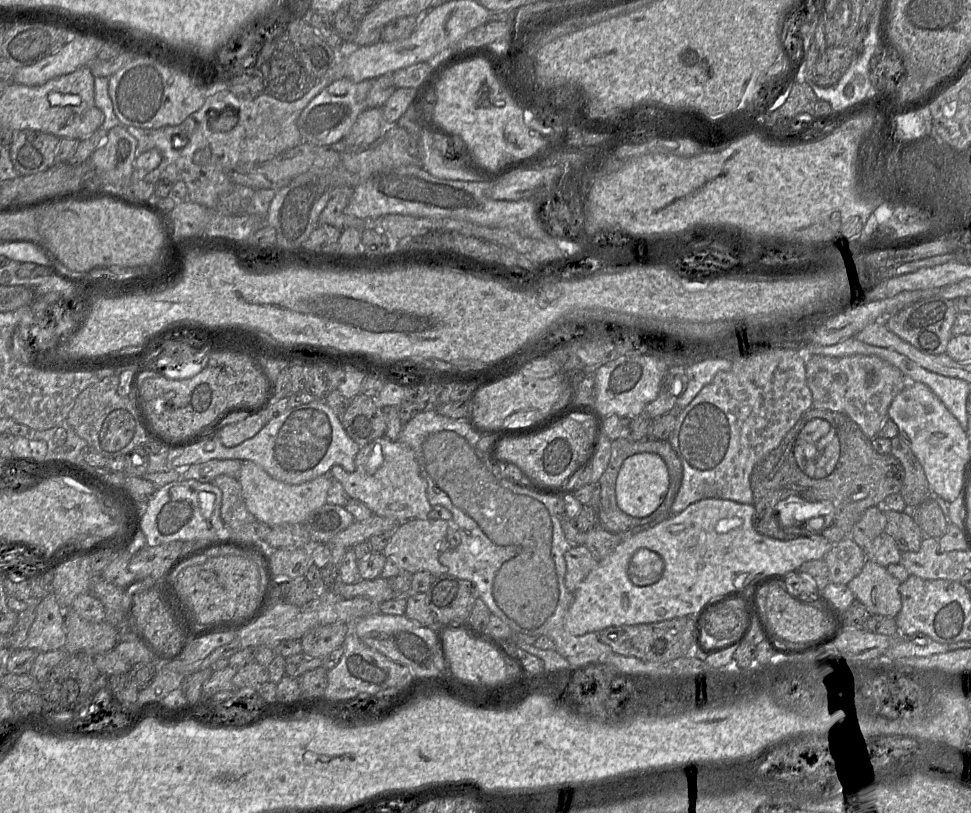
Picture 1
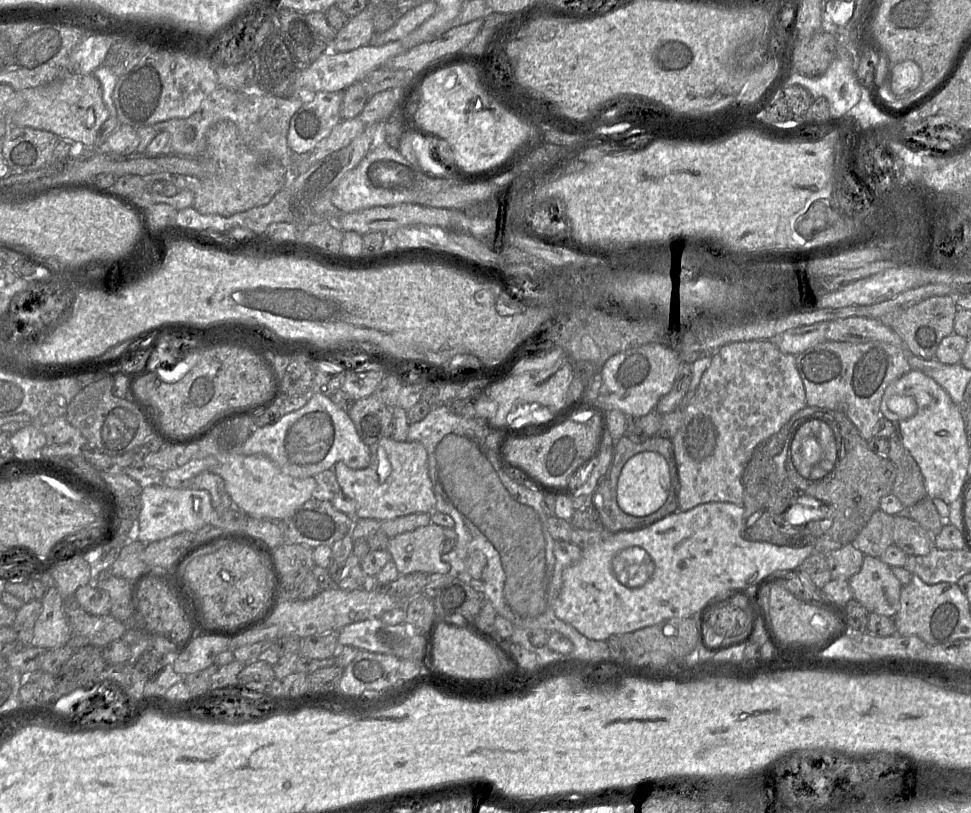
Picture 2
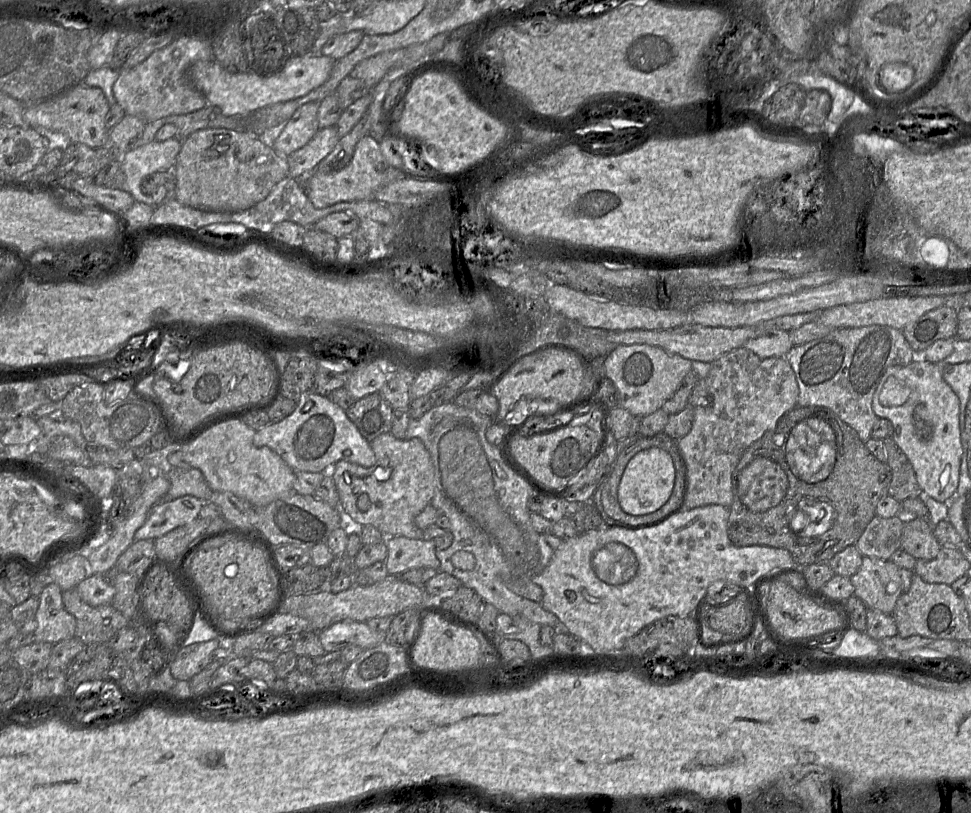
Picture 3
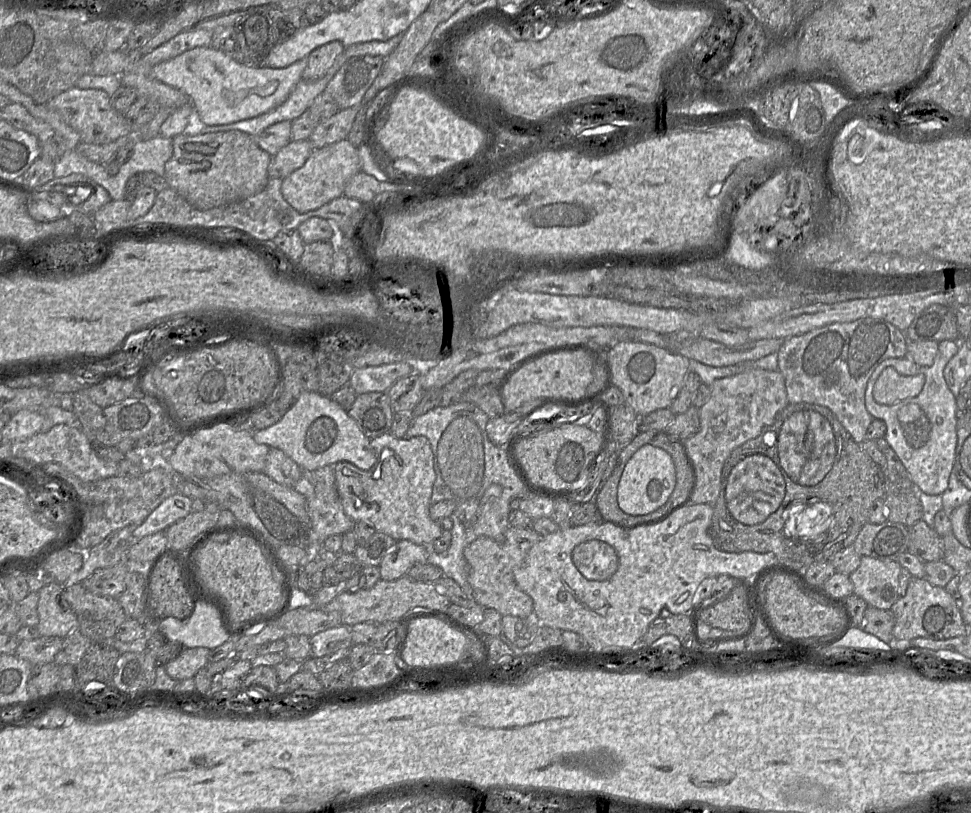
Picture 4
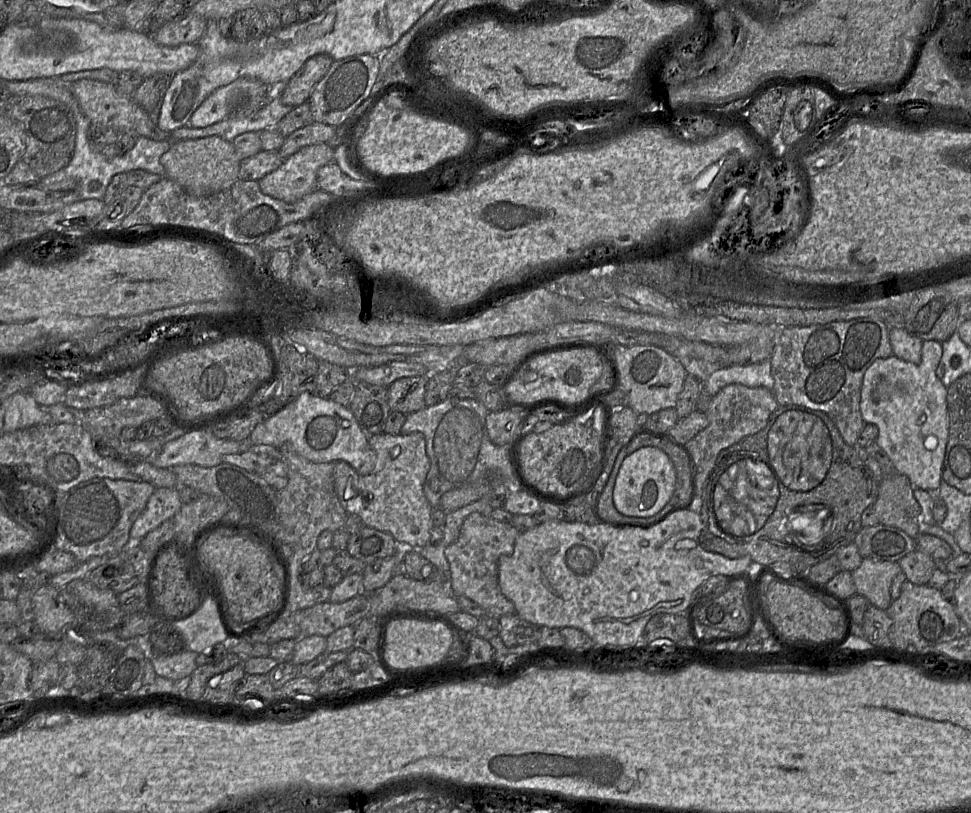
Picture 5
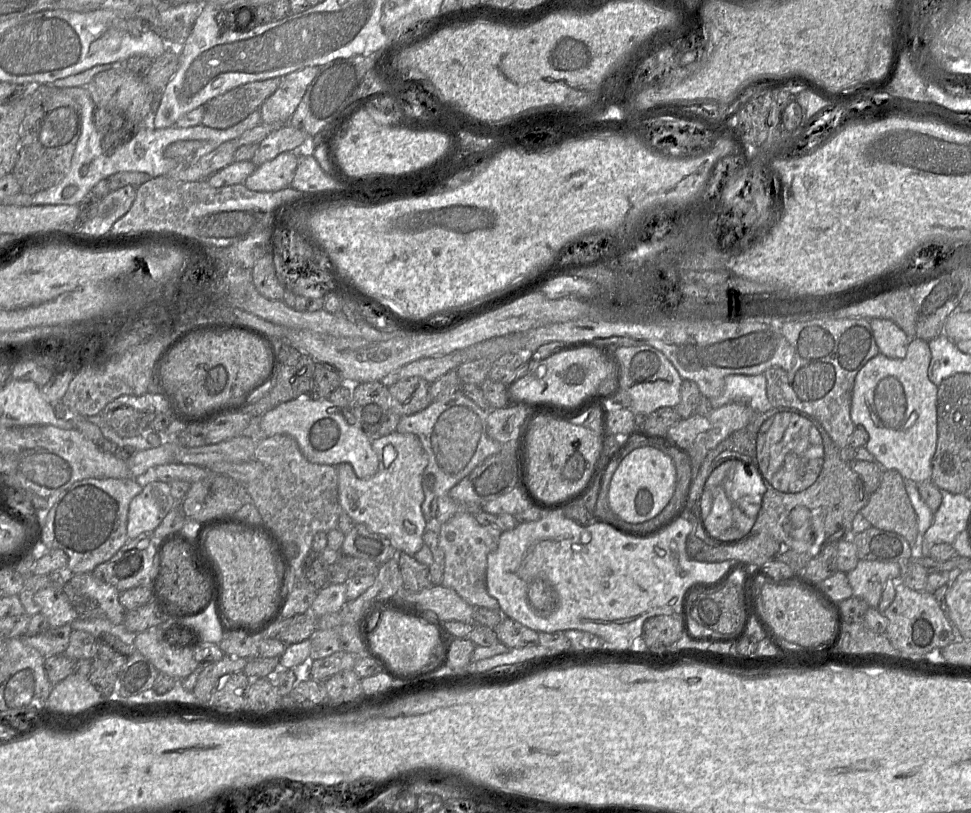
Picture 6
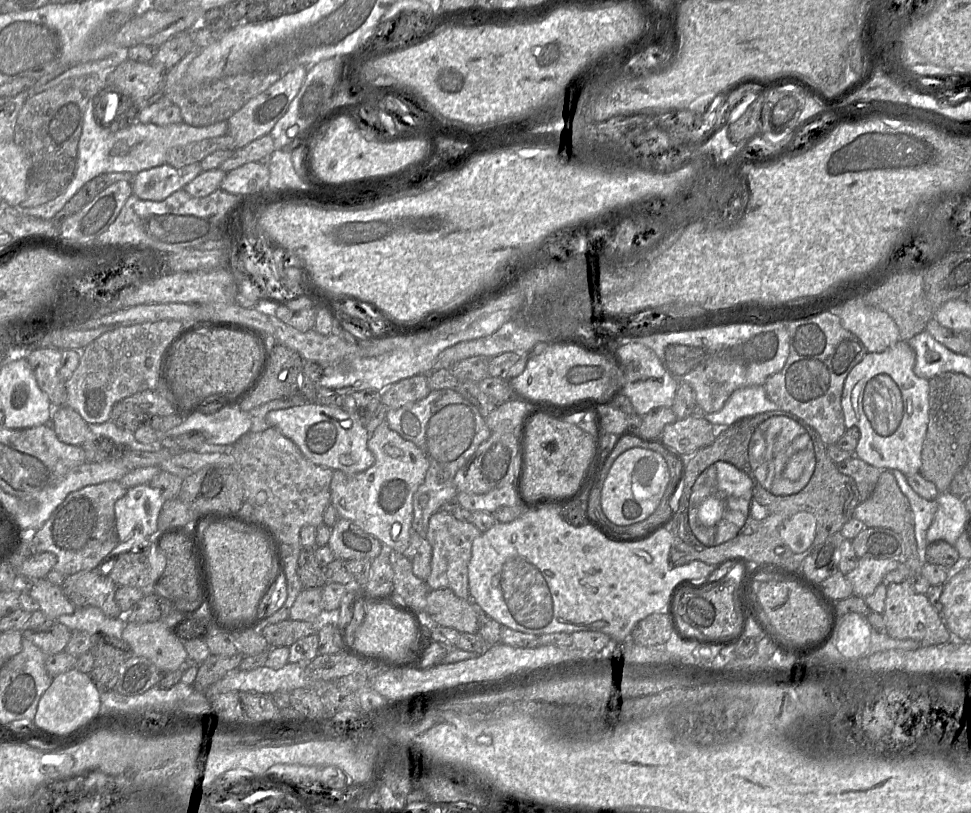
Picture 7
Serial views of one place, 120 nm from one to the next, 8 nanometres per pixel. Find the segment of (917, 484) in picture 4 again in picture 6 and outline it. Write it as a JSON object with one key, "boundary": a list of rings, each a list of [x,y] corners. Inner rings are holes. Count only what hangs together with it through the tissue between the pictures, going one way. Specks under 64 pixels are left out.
{"boundary":[[[910,338],[904,358],[889,358],[881,353],[871,358],[857,373],[851,402],[851,419],[863,426],[869,434],[865,445],[875,461],[884,470],[899,472],[906,481],[916,484],[931,481],[932,459],[937,445],[937,393],[938,386],[928,376],[931,351],[927,341]]]}

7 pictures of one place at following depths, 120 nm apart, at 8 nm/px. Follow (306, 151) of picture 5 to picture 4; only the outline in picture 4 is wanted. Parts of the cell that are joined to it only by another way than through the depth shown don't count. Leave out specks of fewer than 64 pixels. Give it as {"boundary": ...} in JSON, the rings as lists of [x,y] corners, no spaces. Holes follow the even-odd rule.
{"boundary":[[[345,138],[320,149],[314,149],[300,168],[283,179],[281,192],[295,210],[299,212],[315,210],[343,195],[346,184],[360,171],[361,159],[358,148]]]}

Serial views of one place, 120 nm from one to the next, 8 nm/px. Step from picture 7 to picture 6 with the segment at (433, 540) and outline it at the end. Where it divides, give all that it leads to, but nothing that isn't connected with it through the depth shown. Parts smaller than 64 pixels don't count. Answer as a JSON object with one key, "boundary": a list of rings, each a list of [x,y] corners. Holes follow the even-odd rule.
{"boundary":[[[461,509],[448,521],[437,527],[439,547],[444,552],[444,573],[441,585],[453,589],[473,607],[486,607],[500,611],[498,601],[492,597],[486,586],[487,556],[494,551],[503,531],[494,525],[479,524],[473,513]]]}

